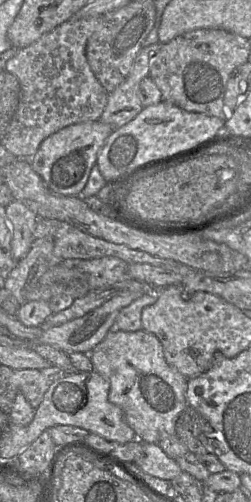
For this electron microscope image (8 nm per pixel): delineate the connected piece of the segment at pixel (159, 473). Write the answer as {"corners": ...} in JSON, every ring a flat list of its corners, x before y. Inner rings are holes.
{"corners":[[143,443,142,455,134,463,145,473,163,480,171,481,182,469,178,463,168,457,158,443]]}

